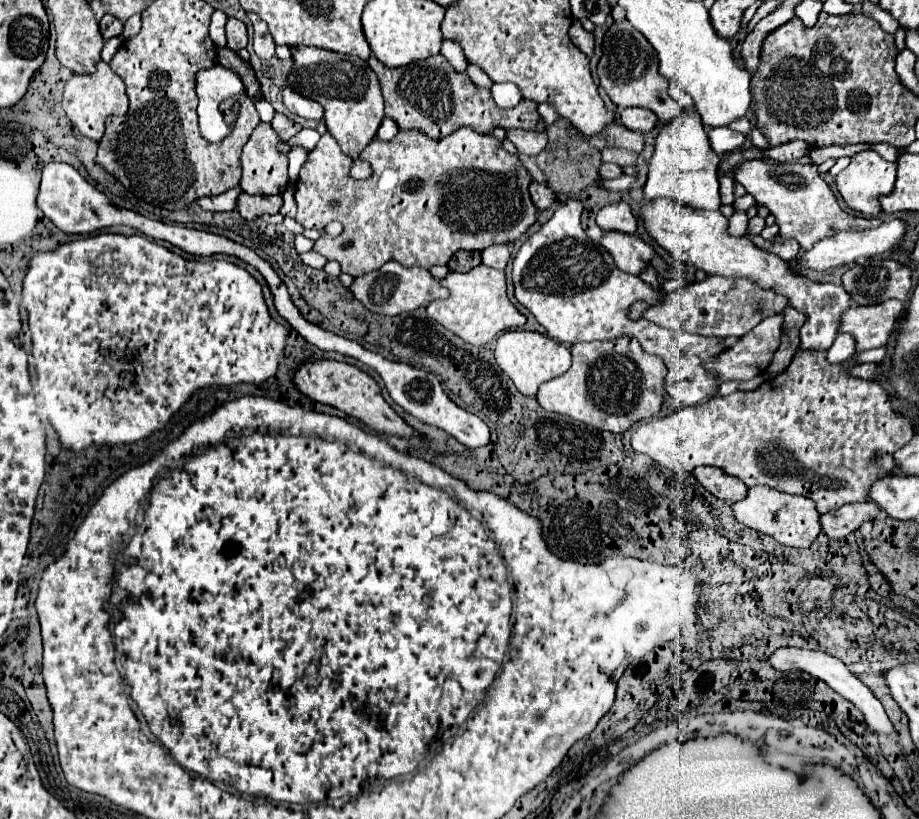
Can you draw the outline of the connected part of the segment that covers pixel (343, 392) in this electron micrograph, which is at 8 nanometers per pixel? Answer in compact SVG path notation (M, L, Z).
M317 360L311 364L303 364L301 370L295 374L295 384L309 398L313 398L321 404L329 404L329 406L339 408L341 412L361 420L365 426L369 426L375 432L391 434L391 436L399 436L399 438L421 436L399 414L395 414L395 410L383 400L381 388L377 386L377 382L369 374L365 374L363 370L359 370L351 364L335 362L335 360Z

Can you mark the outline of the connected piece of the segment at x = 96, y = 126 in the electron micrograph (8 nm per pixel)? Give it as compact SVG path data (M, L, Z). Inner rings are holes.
M97 62L97 70L93 74L73 74L65 84L63 92L63 110L67 118L91 140L101 140L105 134L105 120L109 116L123 116L127 112L129 98L125 94L123 80L109 68L107 62Z

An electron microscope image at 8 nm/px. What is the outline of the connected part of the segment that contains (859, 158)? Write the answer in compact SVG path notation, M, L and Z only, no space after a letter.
M865 150L859 152L855 156L851 156L851 162L845 170L841 170L835 178L837 190L841 192L841 196L845 198L847 206L855 212L861 212L865 216L877 216L881 212L881 204L879 204L879 196L889 194L893 190L895 184L895 162L885 162L877 152Z

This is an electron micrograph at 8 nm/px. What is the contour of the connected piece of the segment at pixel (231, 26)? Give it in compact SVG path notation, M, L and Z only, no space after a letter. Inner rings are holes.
M229 18L227 20L227 48L239 50L245 46L247 46L247 26L237 18Z

